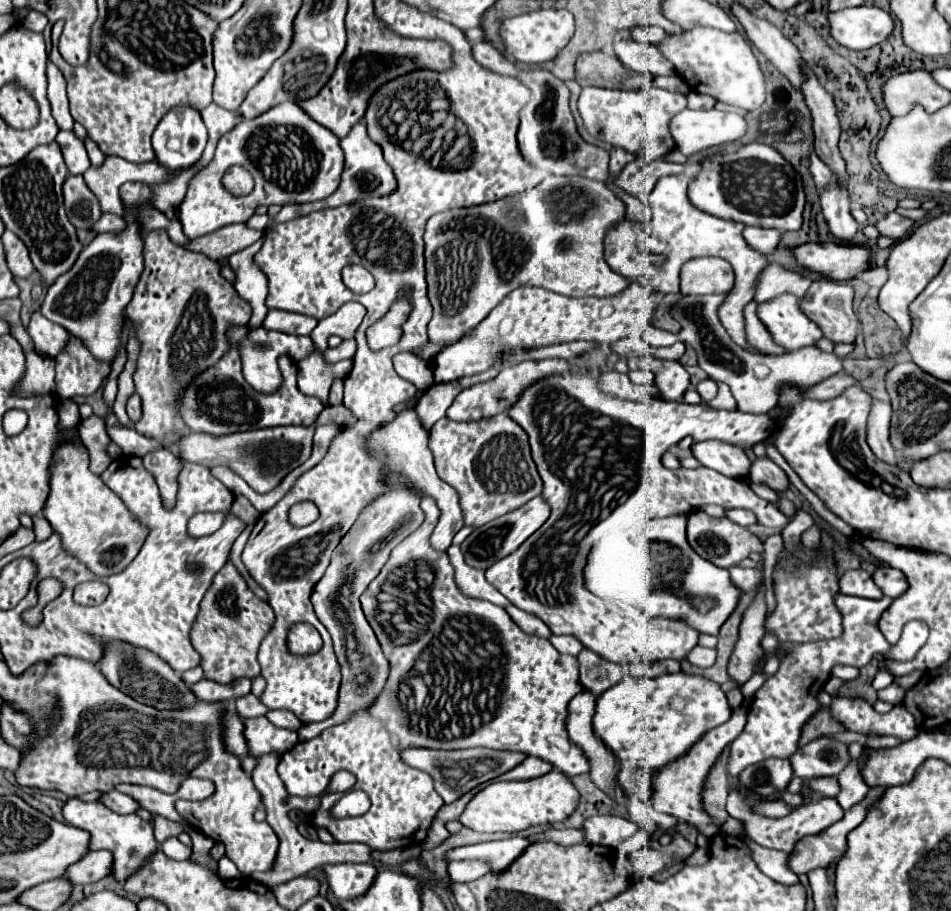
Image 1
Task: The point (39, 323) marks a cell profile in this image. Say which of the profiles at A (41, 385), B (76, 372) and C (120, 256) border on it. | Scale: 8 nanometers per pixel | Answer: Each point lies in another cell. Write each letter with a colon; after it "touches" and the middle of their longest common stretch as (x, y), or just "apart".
A: touches (44, 355)
B: touches (64, 348)
C: touches (55, 322)

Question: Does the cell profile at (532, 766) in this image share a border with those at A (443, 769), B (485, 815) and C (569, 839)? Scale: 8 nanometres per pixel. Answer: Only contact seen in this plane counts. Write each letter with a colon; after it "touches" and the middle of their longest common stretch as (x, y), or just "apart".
A: touches (502, 773)
B: touches (523, 779)
C: apart

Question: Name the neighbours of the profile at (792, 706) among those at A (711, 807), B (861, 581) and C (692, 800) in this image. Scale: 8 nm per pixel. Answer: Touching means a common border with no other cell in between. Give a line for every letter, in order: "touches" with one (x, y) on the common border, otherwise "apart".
A: touches (727, 768)
B: touches (860, 596)
C: touches (742, 729)

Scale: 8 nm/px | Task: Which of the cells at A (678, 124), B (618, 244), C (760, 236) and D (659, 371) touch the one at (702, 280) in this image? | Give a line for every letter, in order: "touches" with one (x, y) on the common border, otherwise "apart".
A: apart
B: touches (712, 256)
C: apart
D: apart

